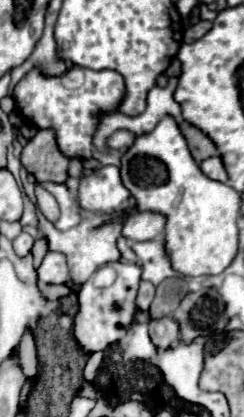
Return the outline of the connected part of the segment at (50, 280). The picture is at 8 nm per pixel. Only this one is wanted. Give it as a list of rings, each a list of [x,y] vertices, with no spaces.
[[[48,252],[38,268],[38,278],[40,282],[46,282],[46,284],[70,286],[70,274],[68,274],[68,264],[64,254]]]

